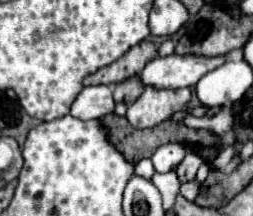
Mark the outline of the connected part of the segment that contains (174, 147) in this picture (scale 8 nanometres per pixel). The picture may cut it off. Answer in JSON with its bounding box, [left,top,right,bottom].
[152,142,186,172]

